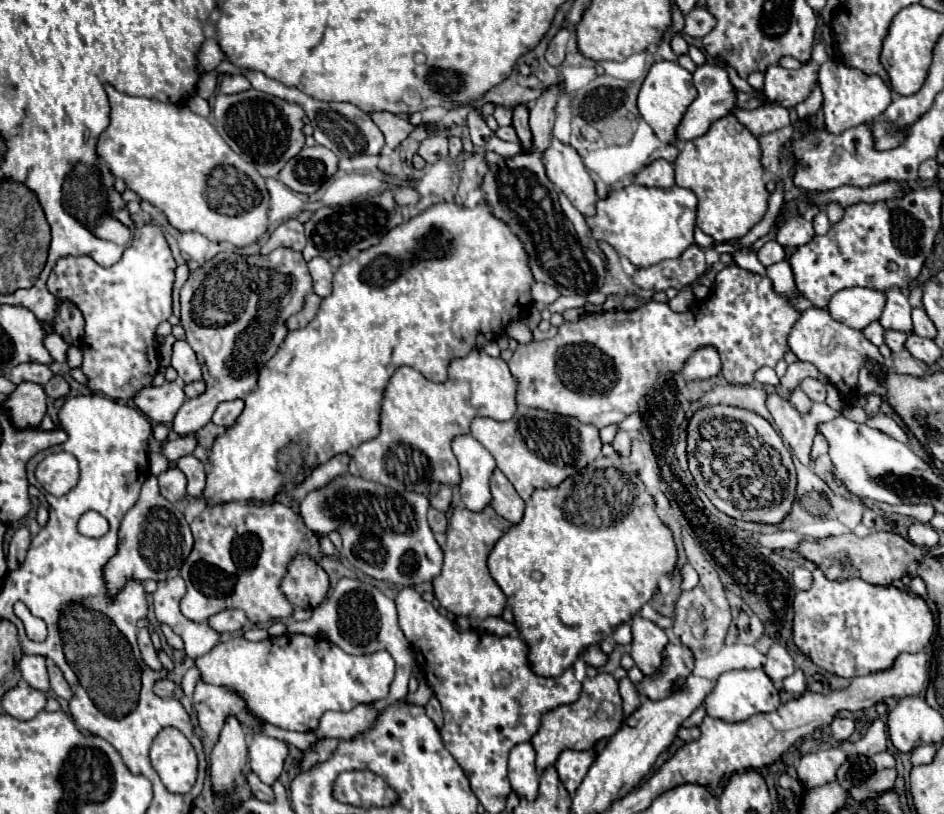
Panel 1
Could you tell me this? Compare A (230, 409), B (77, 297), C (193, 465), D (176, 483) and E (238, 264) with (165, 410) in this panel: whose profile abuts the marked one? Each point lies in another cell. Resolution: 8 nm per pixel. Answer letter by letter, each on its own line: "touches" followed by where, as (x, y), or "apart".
A: apart
B: touches (140, 389)
C: apart
D: apart
E: touches (177, 412)

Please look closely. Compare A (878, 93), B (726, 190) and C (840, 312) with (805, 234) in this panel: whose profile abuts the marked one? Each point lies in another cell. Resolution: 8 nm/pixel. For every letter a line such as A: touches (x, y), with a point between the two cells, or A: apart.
A: apart
B: apart
C: apart

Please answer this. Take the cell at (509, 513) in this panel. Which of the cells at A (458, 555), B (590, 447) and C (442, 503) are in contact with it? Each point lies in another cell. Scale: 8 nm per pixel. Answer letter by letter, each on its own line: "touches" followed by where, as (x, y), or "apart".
A: touches (499, 514)
B: touches (511, 484)
C: apart

